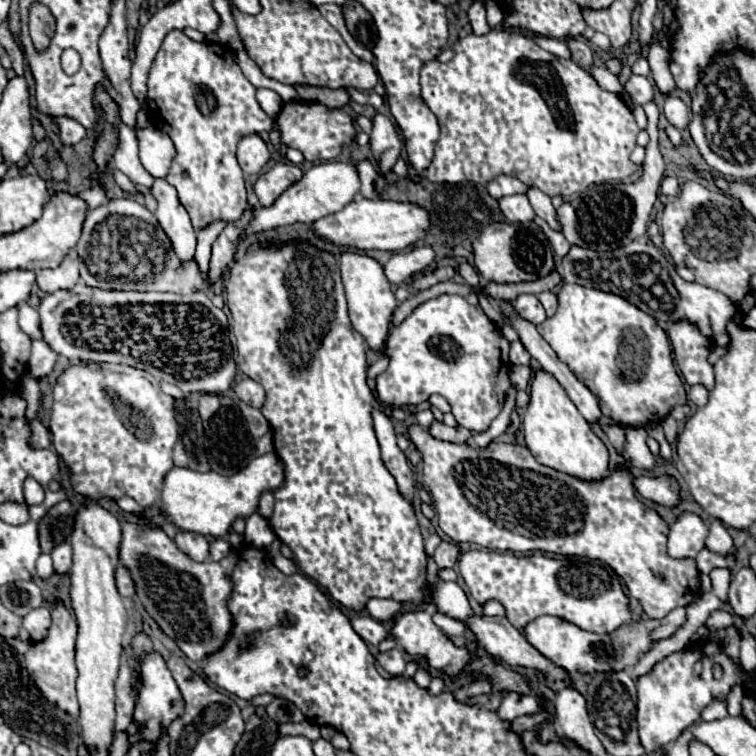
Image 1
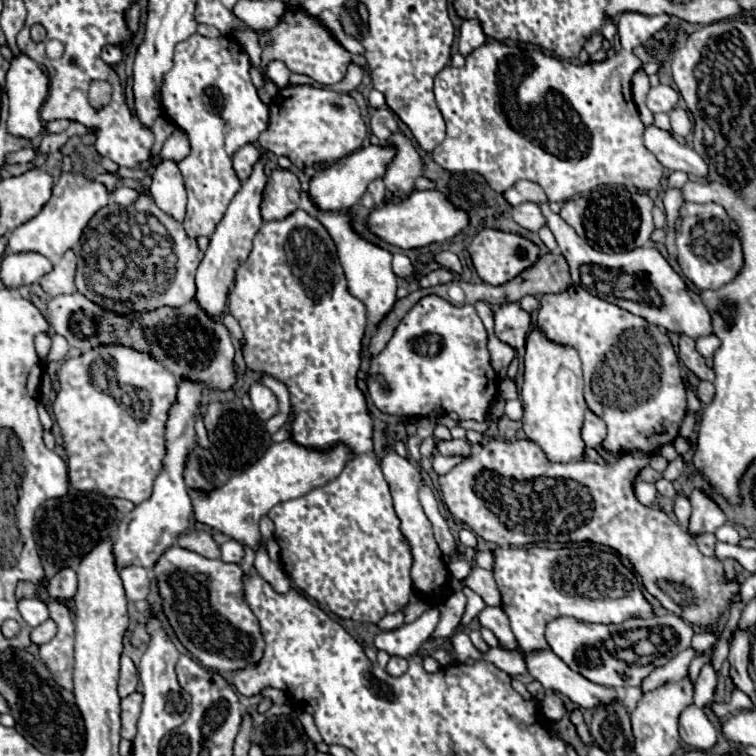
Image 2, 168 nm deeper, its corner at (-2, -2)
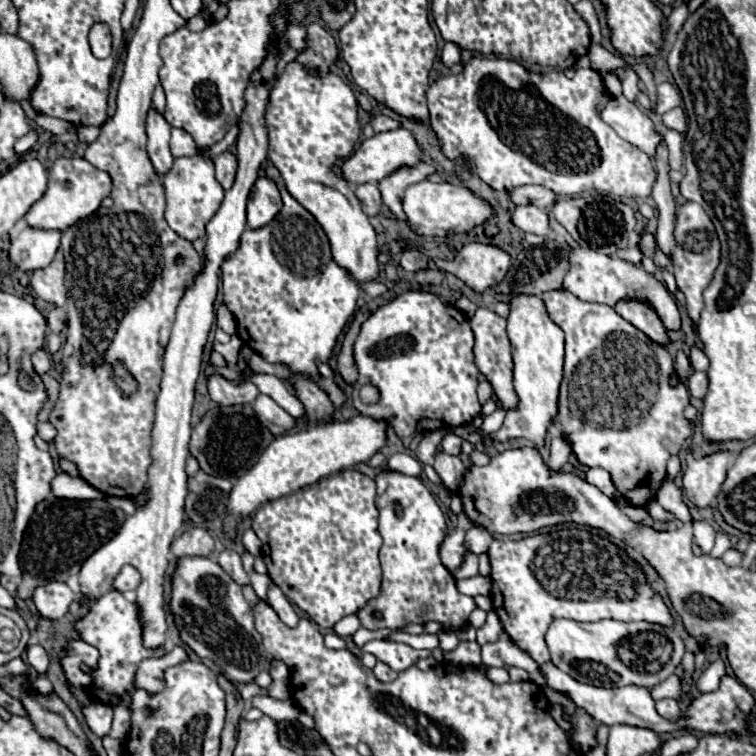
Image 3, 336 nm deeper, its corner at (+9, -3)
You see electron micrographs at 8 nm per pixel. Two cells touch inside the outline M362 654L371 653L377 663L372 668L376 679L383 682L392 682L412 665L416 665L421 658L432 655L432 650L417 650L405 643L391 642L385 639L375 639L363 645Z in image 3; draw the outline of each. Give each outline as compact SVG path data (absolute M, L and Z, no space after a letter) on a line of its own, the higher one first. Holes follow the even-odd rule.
M375 639L363 645L362 654L371 653L377 661L386 663L393 671L399 673L416 665L421 658L432 655L432 650L417 650L405 643L391 642L385 639Z
M377 661L376 665L374 665L372 672L378 681L383 682L392 682L399 675L399 673L396 673L396 671L393 671L391 667L386 665L386 663L380 661Z

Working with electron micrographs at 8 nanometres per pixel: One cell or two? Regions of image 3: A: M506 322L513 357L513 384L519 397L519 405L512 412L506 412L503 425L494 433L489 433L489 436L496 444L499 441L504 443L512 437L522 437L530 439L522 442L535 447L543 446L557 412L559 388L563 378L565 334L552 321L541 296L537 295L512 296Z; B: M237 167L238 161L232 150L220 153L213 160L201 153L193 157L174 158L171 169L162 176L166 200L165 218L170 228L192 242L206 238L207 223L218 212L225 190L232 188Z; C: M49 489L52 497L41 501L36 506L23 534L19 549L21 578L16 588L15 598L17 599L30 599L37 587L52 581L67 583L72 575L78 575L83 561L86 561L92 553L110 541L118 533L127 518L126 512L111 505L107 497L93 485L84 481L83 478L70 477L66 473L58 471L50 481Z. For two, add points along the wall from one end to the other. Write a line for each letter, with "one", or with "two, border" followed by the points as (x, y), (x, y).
A: one
B: two, border (213, 160), (215, 180), (225, 189)
C: two, border (52, 497), (64, 499), (105, 497)

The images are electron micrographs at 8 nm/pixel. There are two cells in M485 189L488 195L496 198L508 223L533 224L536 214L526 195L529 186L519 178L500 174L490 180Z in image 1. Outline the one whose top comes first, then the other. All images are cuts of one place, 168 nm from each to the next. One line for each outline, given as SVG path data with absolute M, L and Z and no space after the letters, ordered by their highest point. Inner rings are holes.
M500 174L493 178L493 180L490 180L485 186L485 189L488 195L491 195L492 198L496 198L496 200L499 201L500 198L504 198L504 196L526 194L526 191L529 191L529 186L521 182L519 178Z
M526 194L504 196L498 204L508 223L533 224L536 214Z

